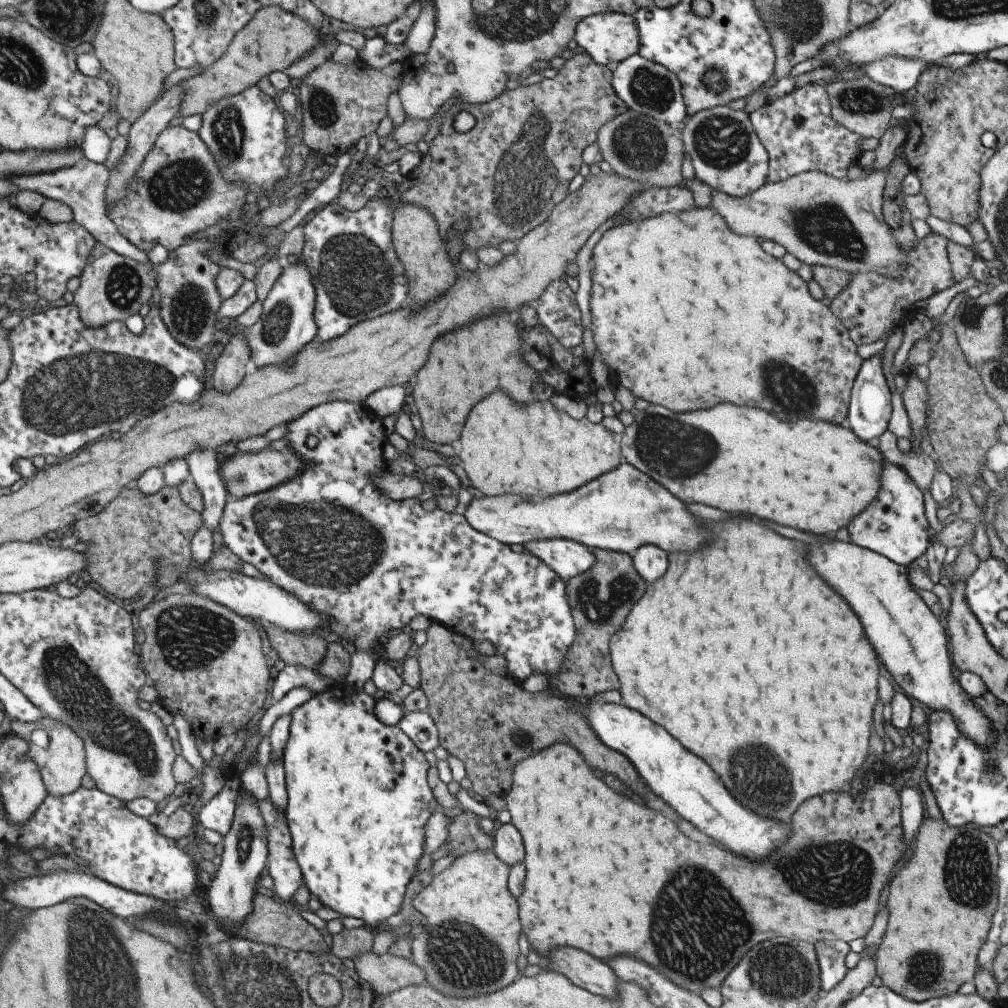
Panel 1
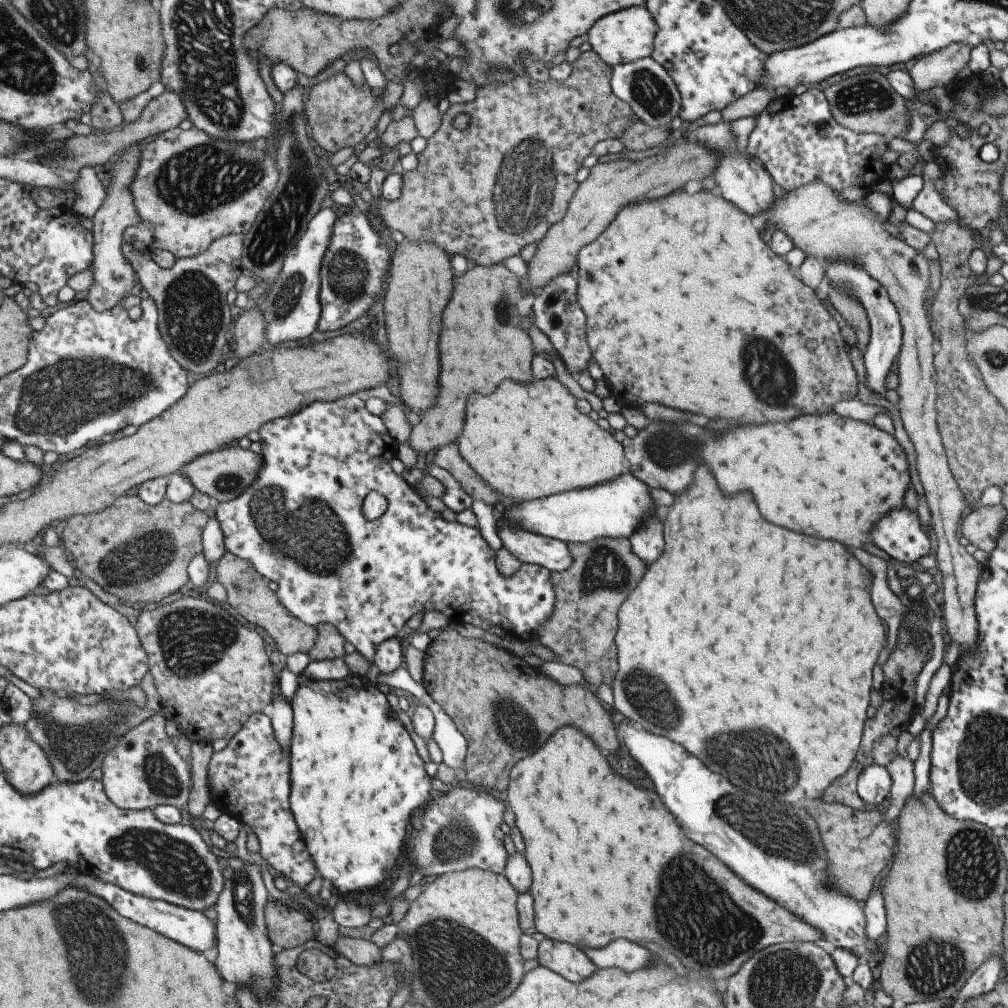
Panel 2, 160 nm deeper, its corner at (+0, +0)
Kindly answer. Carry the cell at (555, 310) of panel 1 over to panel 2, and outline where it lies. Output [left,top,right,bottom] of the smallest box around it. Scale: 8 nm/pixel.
[531,273,592,379]

